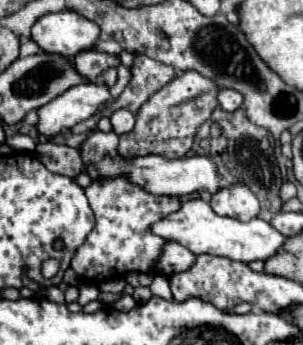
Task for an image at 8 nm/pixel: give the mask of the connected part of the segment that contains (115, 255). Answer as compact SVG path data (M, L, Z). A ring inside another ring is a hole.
M127 176L93 180L89 188L85 188L89 198L89 206L95 214L95 228L87 236L85 244L75 252L71 260L71 268L75 274L89 284L103 284L111 278L123 278L129 272L155 272L155 262L163 252L163 246L169 242L151 232L151 226L163 220L167 214L179 210L181 200L175 196L155 196L127 180Z

